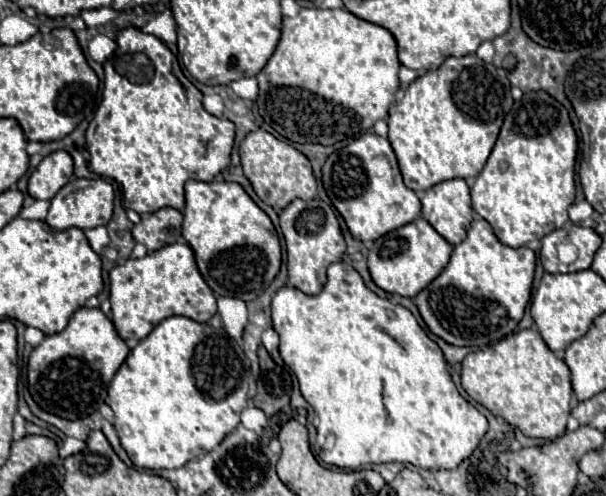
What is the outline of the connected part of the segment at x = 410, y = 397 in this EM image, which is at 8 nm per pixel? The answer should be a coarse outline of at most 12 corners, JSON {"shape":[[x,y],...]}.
{"shape":[[343,261],[273,297],[315,451],[455,469],[489,423]]}

